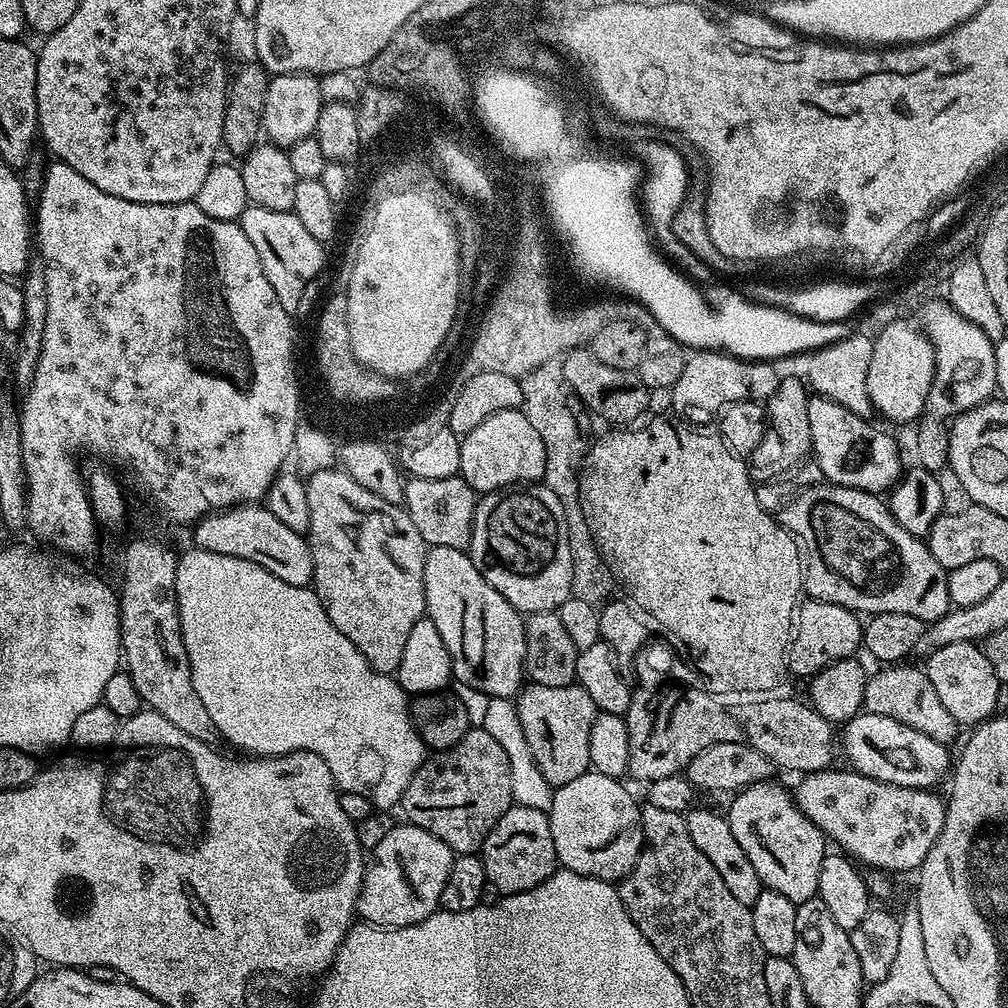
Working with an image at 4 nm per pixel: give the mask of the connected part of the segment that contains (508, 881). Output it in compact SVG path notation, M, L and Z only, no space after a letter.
M517 806L509 808L506 814L502 814L502 818L498 818L494 830L490 830L490 834L478 855L484 864L489 885L493 889L496 887L497 893L513 896L538 886L543 880L550 878L558 868L556 851L554 850L554 838L550 838L548 813Z

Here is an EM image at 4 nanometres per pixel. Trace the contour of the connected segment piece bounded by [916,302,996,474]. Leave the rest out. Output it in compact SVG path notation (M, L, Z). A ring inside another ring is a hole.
M948 302L925 303L923 333L936 352L936 373L930 386L930 394L926 398L924 415L918 421L920 429L916 432L916 452L920 455L919 467L940 474L948 468L946 425L953 418L993 399L996 392L994 378L996 345L978 325L964 318Z

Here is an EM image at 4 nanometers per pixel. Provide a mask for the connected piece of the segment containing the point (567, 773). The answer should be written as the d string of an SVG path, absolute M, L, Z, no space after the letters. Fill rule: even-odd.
M529 683L521 687L514 701L530 754L553 789L574 782L574 778L589 771L590 726L594 726L598 709L594 706L594 698L590 698L580 684L542 686Z

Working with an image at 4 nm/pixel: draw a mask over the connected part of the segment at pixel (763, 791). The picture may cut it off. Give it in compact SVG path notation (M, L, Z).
M775 779L763 780L752 784L748 788L741 788L731 797L732 805L726 809L726 815L730 822L730 830L734 830L734 838L738 838L738 846L742 846L746 858L754 866L761 885L769 892L777 892L796 905L813 899L818 893L818 870L822 870L822 862L826 855L826 837L806 814L802 814L794 803L794 796L782 785L776 784Z

